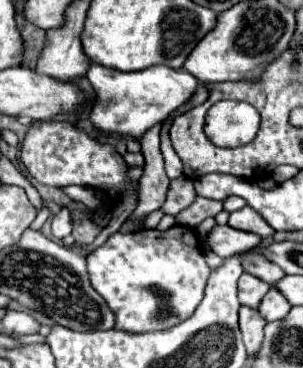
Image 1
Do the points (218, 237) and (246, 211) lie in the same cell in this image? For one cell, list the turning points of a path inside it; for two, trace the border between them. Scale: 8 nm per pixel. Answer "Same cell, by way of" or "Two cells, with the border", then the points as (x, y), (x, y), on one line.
Two cells, with the border (228, 225), (232, 226), (234, 229), (237, 230), (258, 234), (258, 237), (263, 237), (264, 239)

